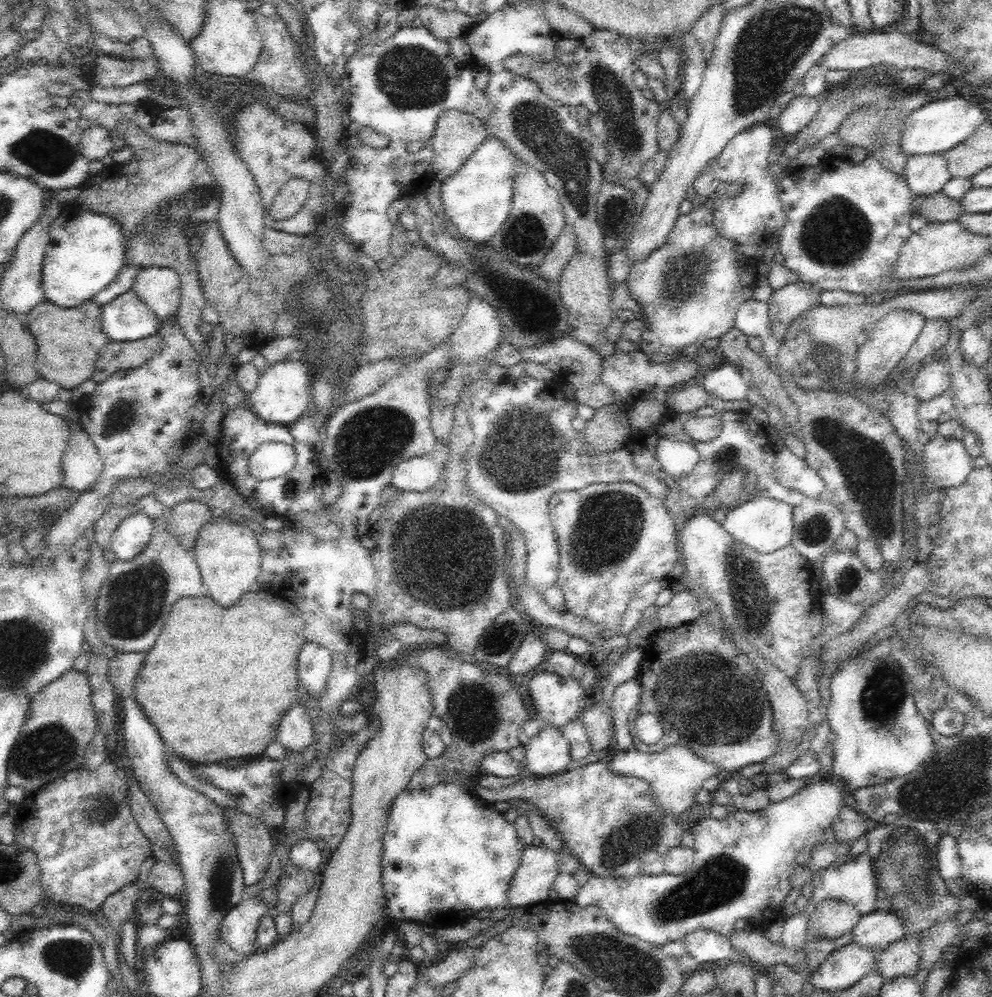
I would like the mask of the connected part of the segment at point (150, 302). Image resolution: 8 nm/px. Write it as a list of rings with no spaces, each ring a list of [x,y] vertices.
[[[172,268],[140,270],[132,291],[148,305],[160,323],[175,315],[180,306],[179,275]]]

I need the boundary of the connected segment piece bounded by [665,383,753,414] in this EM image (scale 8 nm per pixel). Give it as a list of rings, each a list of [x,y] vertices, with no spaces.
[[[683,384],[670,391],[665,398],[665,405],[669,412],[691,413],[710,406],[717,413],[724,411],[746,411],[753,406],[753,403],[744,398],[742,400],[722,400],[712,393],[706,391],[702,384],[692,386],[692,384]]]

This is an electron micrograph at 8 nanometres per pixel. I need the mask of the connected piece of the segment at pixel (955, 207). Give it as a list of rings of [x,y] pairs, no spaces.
[[[942,191],[932,193],[919,207],[919,215],[930,222],[954,222],[963,214],[961,202],[948,196]]]

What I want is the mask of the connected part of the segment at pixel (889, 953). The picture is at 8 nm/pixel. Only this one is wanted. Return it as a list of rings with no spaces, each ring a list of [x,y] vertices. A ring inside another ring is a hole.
[[[908,933],[904,938],[876,952],[874,957],[877,973],[884,977],[884,980],[902,976],[914,977],[921,967],[920,935]]]

